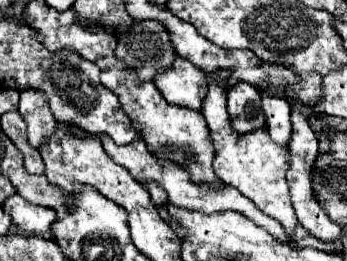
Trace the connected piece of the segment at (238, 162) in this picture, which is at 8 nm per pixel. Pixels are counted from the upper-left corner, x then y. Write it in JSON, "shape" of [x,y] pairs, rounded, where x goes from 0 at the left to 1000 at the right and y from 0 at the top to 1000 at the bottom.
{"shape":[[[602,284],[602,352],[591,368],[591,391],[579,406],[579,437],[597,460],[597,490],[620,559],[620,613],[614,613],[614,651],[625,651],[625,674],[660,705],[677,713],[695,743],[706,743],[718,766],[729,766],[741,782],[741,797],[752,797],[769,828],[787,828],[793,843],[804,843],[821,874],[821,889],[833,897],[833,912],[844,904],[862,843],[856,820],[839,789],[839,759],[833,759],[833,720],[821,697],[821,651],[833,644],[833,590],[827,567],[810,575],[810,559],[787,552],[787,536],[775,529],[769,498],[735,498],[712,521],[683,521],[671,506],[671,490],[660,483],[660,437],[654,437],[654,352],[637,345],[637,314],[625,314],[614,299],[614,284]]]}

